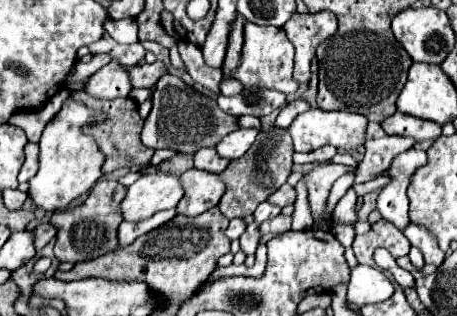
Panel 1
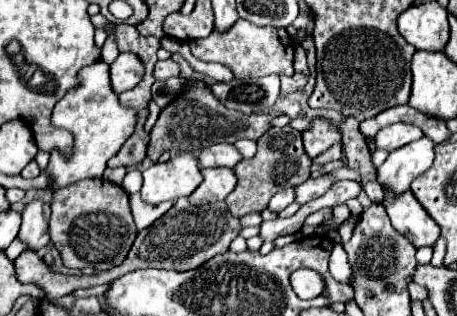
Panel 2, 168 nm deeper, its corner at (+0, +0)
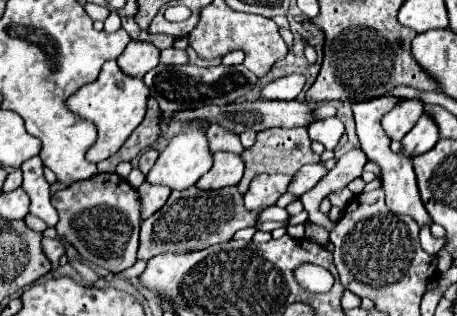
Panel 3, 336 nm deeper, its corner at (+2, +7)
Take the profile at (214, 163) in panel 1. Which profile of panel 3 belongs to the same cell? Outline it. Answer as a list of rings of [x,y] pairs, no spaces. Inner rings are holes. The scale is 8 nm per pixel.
[[[217,124],[207,128],[207,142],[209,142],[209,148],[211,148],[213,154],[215,152],[233,152],[233,154],[241,154],[243,152],[239,136],[233,134],[233,132],[223,130]]]

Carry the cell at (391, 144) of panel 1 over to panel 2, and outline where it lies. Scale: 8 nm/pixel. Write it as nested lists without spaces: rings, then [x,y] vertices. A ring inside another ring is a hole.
[[[393,123],[389,127],[383,127],[377,133],[377,147],[393,151],[393,149],[399,149],[399,147],[403,147],[403,145],[407,145],[419,137],[423,137],[423,131],[417,125]]]

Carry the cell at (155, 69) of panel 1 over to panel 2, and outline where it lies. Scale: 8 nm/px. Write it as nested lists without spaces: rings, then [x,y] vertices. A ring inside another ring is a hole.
[[[173,59],[157,61],[153,75],[155,75],[155,79],[169,79],[169,77],[177,77],[177,75],[179,75],[179,65],[177,65]]]

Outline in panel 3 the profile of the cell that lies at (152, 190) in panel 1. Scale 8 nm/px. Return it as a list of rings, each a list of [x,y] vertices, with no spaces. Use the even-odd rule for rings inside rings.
[[[191,128],[177,134],[159,154],[151,174],[147,174],[147,182],[167,186],[171,190],[183,190],[209,172],[211,164],[205,132]]]

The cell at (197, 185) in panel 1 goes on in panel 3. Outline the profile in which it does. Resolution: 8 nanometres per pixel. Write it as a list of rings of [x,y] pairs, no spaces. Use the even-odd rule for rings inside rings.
[[[215,152],[211,170],[197,180],[197,188],[219,190],[235,186],[243,178],[243,160],[231,152]]]

